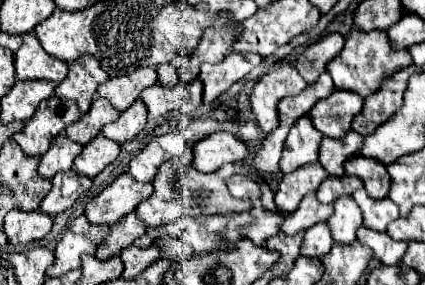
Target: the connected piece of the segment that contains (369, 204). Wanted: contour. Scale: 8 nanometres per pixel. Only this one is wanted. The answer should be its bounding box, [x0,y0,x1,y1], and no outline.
[351,189,399,231]

